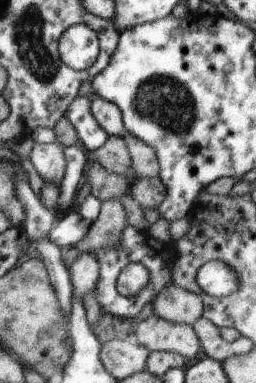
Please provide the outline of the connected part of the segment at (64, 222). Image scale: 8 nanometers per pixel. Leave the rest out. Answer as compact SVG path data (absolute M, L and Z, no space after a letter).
M67 210L53 224L48 239L58 247L73 247L88 233L90 222L83 220L79 213Z

